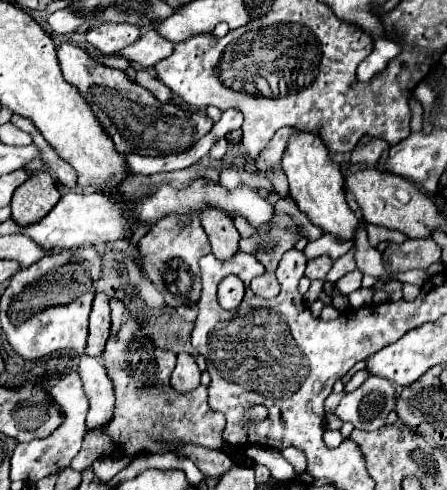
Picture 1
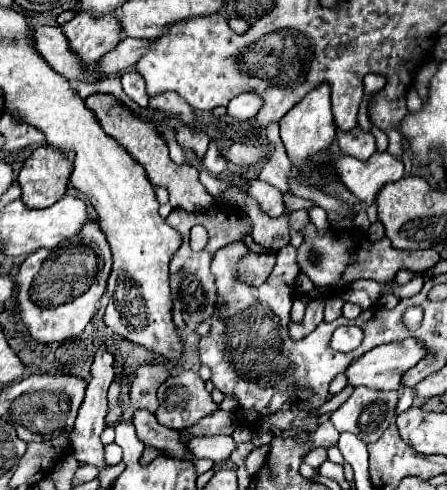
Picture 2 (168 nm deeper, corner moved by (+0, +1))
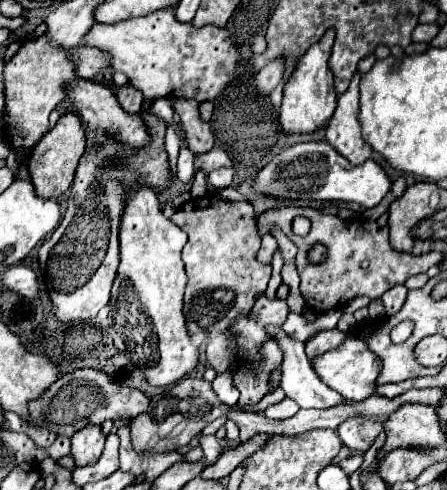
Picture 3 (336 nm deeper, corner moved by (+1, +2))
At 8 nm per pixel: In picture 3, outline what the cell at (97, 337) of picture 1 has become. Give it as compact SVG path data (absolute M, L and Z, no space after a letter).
M84 427L82 431L76 431L72 435L72 451L70 451L76 467L80 465L86 467L86 465L96 463L102 455L104 441L106 437L102 435L100 427Z

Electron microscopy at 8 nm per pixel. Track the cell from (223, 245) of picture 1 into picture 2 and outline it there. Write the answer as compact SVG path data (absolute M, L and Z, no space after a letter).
M91 94L91 96L87 96L85 104L87 104L87 108L91 108L95 112L95 116L101 122L103 130L109 136L113 136L145 168L151 184L153 186L167 186L167 190L169 190L169 202L171 202L173 208L181 208L181 210L187 210L187 212L203 212L205 208L213 208L215 198L199 182L197 170L193 166L189 166L189 164L177 166L169 158L167 144L157 134L157 130L153 128L153 124L147 124L147 122L139 120L137 116L133 116L111 94Z

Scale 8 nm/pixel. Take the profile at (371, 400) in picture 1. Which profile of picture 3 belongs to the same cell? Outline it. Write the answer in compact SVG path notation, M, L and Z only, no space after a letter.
M360 415L356 419L344 421L336 431L346 447L352 447L352 451L366 453L372 447L374 439L382 433L382 423L376 423Z

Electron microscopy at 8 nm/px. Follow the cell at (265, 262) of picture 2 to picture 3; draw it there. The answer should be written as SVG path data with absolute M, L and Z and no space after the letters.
M222 199L216 205L210 205L204 209L196 207L194 201L188 201L176 209L176 213L172 215L172 223L188 233L188 243L182 249L182 261L186 265L186 275L188 275L188 285L186 285L186 295L184 295L186 325L190 333L198 333L198 331L226 333L238 315L242 313L246 315L252 309L256 295L266 291L270 275L272 275L272 267L262 265L256 259L256 251L260 249L260 235L256 233L254 209L248 201Z

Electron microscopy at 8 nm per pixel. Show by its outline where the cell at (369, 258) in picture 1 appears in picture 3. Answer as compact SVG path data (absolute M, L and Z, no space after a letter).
M214 147L212 151L204 153L204 155L196 155L194 157L194 169L196 171L204 171L206 175L214 169L220 169L224 165L232 165L232 159L226 155L226 151Z

